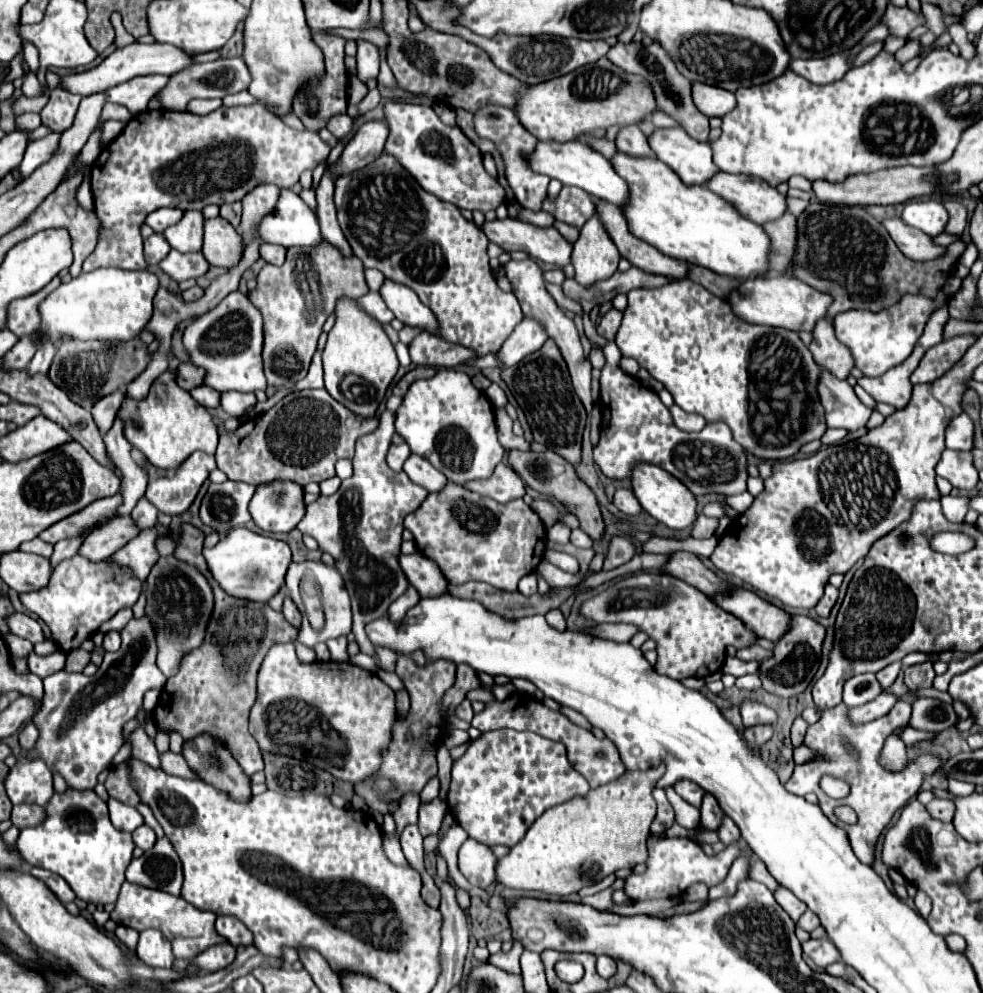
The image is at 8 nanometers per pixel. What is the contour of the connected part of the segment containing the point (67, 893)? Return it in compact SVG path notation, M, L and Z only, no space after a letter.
M31 868L31 874L37 876L39 880L43 880L43 882L53 890L53 894L55 894L63 904L75 900L73 890L69 888L69 884L67 884L61 876L57 876L57 874L49 872L49 870L43 870L43 868Z

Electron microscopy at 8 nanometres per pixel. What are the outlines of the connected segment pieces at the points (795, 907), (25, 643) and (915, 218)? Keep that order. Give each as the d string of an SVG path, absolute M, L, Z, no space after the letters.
M779 888L775 892L775 900L781 904L781 908L793 918L793 922L797 922L801 918L801 914L807 910L805 902L801 902L797 896L791 894L791 890L785 890L785 888Z
M7 634L5 642L9 646L9 652L15 658L25 658L27 660L27 656L33 652L33 644L29 640L25 640L25 638L17 638L15 634Z
M915 200L903 208L901 220L911 228L919 228L931 236L937 236L945 230L947 210L943 208L941 202Z

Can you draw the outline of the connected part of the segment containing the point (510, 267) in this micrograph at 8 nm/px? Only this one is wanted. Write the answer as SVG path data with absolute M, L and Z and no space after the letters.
M527 258L527 260L511 260L507 266L505 266L505 274L513 286L513 294L517 296L519 304L521 304L521 310L523 310L523 316L525 318L533 318L537 322L541 322L541 326L545 328L547 336L551 340L555 340L555 344L559 346L565 362L567 362L567 368L569 368L569 374L571 374L571 380L573 380L573 388L575 392L579 394L581 402L585 404L587 412L591 412L591 362L583 356L583 348L581 348L581 342L579 342L579 334L577 334L577 328L573 324L573 320L569 316L565 316L565 312L555 304L555 300L551 298L551 294L545 290L545 282L543 282L543 272L541 268L537 266L535 260Z

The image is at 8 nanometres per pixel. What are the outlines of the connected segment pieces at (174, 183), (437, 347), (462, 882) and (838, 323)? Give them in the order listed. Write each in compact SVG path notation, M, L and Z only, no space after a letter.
M261 104L249 106L221 106L219 110L197 116L191 112L169 110L145 110L133 116L123 132L101 150L97 162L91 166L91 190L95 200L95 214L99 218L99 240L95 250L85 258L83 272L91 272L103 266L123 270L145 270L143 242L139 226L147 214L157 208L173 206L179 210L203 210L209 204L231 204L241 200L249 190L259 184L277 184L279 188L293 188L299 182L303 170L315 170L315 166L327 160L331 148L319 134L309 130L297 132L289 128L281 118L271 114Z
M423 332L411 342L409 354L413 364L417 366L441 366L441 368L455 368L461 366L465 360L475 358L475 354L469 352L467 348L449 344L431 332Z
M455 823L445 833L442 841L439 843L438 849L446 860L448 873L455 883L467 891L470 896L479 896L487 903L490 895L481 888L469 886L468 880L458 869L458 850L467 838L467 832L459 824Z
M951 276L951 278L947 278L947 282L941 286L941 290L933 298L927 298L923 294L903 294L903 298L897 304L893 304L891 308L885 308L881 312L871 312L871 310L841 312L833 318L835 334L845 346L851 348L855 366L865 376L883 376L889 368L893 368L909 358L917 340L923 334L923 328L925 328L929 316L937 308L941 308L961 286L962 279Z

